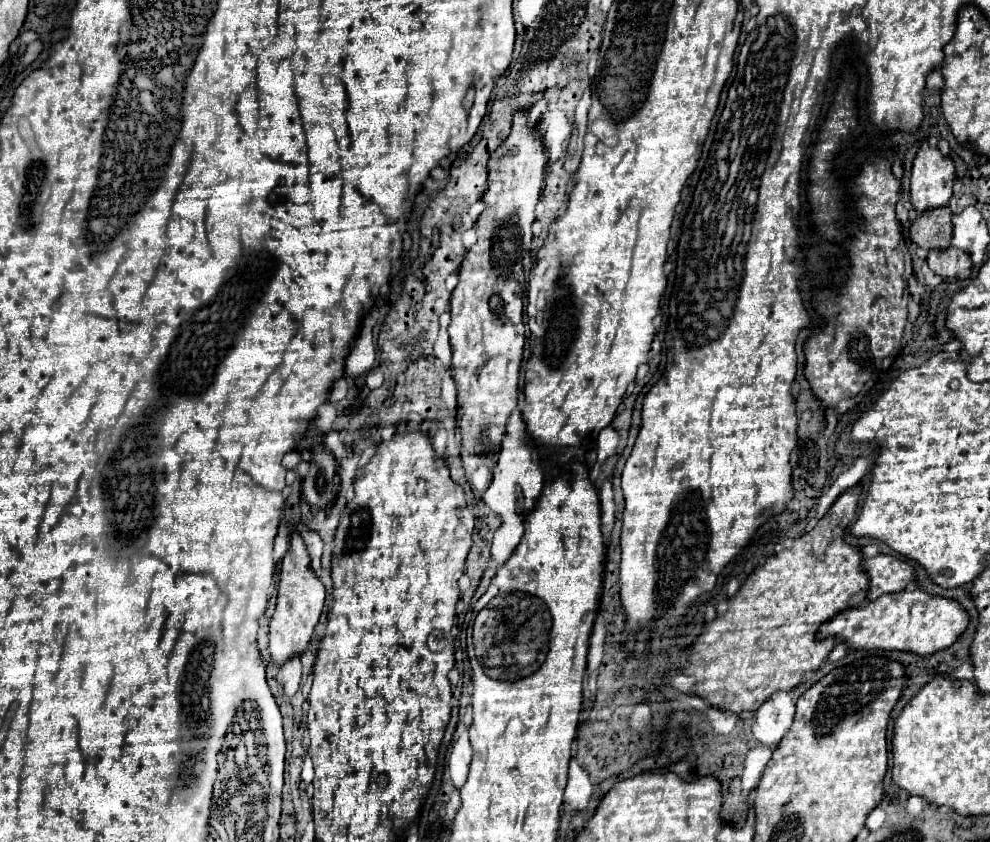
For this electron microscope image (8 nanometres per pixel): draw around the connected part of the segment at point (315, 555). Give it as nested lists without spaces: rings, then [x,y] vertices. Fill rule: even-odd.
[[[301,532],[303,540],[305,540],[305,546],[309,550],[309,558],[311,558],[311,568],[317,572],[319,566],[321,566],[321,550],[323,550],[323,542],[319,538],[319,534],[313,534],[313,532]]]

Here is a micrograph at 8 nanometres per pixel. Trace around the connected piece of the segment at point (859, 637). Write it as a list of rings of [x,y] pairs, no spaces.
[[[917,588],[883,594],[863,606],[843,610],[819,628],[817,638],[839,636],[855,650],[909,650],[925,656],[949,648],[967,630],[967,626],[969,614],[957,600]]]

